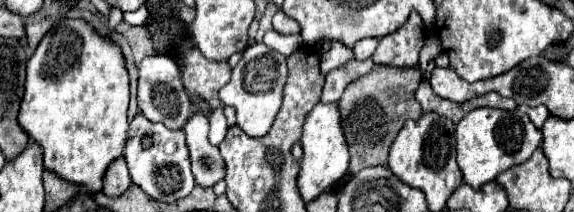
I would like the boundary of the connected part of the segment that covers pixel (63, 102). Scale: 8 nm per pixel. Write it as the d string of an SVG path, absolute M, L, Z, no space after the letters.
M61 20L51 28L27 62L25 96L19 110L21 128L43 148L45 168L59 178L85 186L91 194L103 188L103 176L127 142L129 74L117 44L101 38L85 20Z

